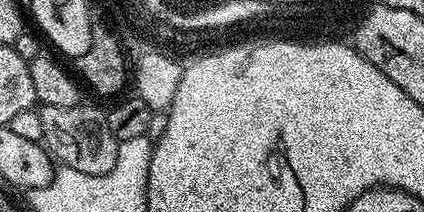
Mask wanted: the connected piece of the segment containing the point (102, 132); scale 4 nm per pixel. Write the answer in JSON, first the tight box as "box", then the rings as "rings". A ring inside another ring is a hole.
{"box":[38,105,120,175],"rings":[[[49,105],[40,106],[38,113],[41,117],[43,143],[62,166],[77,169],[77,173],[104,175],[109,173],[109,169],[113,169],[113,165],[117,165],[117,149],[120,142],[113,137],[113,133],[109,133],[104,108],[80,105],[60,109],[57,105]]]}

